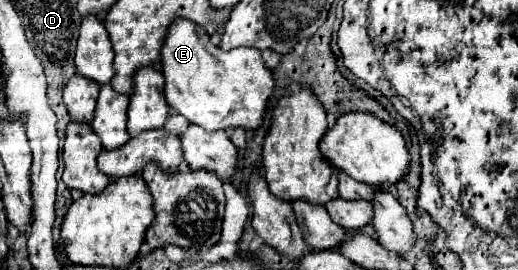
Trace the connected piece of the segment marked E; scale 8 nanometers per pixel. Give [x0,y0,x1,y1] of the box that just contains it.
[161,18,273,130]

